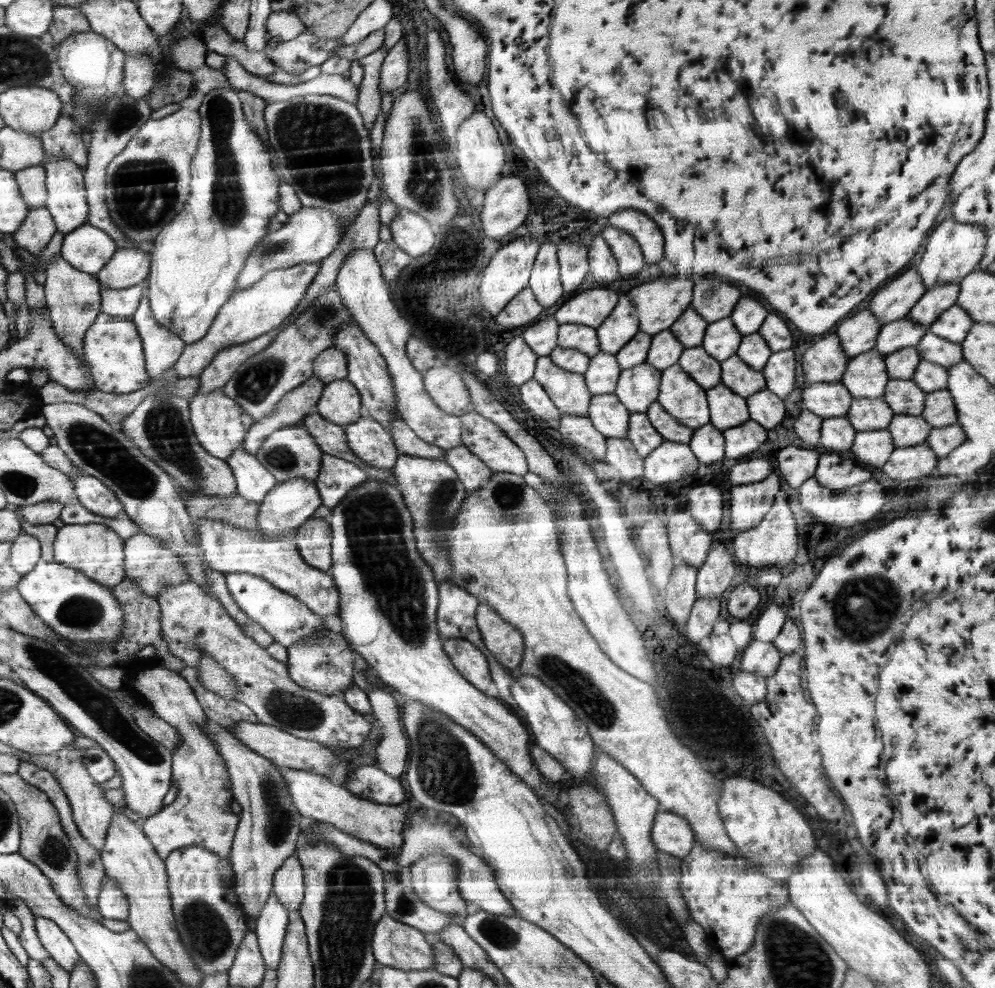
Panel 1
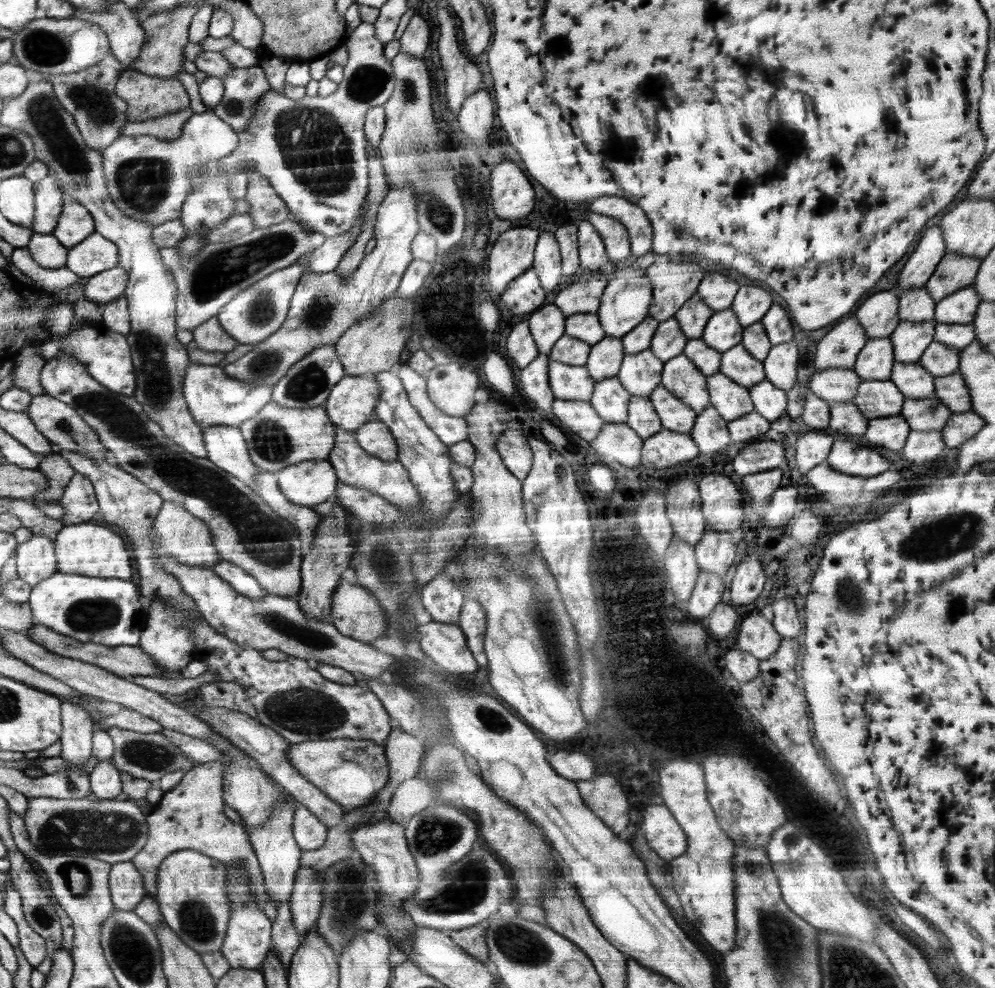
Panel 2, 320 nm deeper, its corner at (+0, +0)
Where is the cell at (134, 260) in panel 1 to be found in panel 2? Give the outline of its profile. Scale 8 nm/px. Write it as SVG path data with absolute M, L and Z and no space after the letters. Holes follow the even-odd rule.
M120 266L84 280L88 302L105 306L107 303L123 296L129 281L129 272Z

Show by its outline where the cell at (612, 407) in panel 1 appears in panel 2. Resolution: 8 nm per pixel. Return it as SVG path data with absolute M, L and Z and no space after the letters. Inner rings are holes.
M616 376L596 381L589 402L605 423L625 423L630 397Z

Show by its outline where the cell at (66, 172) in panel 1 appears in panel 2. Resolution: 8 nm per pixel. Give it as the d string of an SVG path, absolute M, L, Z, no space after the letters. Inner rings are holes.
M63 195L63 209L56 228L51 232L60 244L70 249L95 232L95 219L91 211L77 199Z

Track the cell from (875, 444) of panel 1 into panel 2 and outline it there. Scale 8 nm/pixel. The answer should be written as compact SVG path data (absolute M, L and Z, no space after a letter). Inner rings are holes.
M901 415L870 419L865 439L867 446L880 446L892 452L902 450L911 428Z

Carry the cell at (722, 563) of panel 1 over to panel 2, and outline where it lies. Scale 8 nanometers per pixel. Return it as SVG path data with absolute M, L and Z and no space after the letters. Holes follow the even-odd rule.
M708 527L694 547L700 572L724 577L734 563L737 544L729 531L714 531Z

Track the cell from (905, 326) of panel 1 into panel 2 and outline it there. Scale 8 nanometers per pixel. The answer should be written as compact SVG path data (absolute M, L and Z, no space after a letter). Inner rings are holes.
M912 288L899 296L901 321L926 322L935 318L935 300L925 288Z

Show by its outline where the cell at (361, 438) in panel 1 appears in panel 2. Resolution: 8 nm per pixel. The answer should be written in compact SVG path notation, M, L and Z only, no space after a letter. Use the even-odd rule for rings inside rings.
M376 419L355 430L358 443L368 454L388 461L399 458L398 443L386 423Z

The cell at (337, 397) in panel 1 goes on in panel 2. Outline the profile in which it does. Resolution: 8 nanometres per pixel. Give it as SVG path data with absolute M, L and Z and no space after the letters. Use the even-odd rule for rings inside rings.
M345 374L344 378L341 378L332 387L323 408L327 411L327 415L330 416L331 422L335 424L336 428L342 427L347 431L355 431L368 423L381 396L379 382L371 375Z

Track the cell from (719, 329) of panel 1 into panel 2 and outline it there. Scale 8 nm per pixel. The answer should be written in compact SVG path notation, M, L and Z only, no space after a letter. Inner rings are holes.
M731 308L715 312L708 319L701 340L713 350L722 354L732 349L732 346L741 344L743 326L736 318Z

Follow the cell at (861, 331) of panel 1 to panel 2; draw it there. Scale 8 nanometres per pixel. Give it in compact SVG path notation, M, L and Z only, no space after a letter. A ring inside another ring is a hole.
M887 287L871 295L856 310L854 317L864 328L867 338L884 338L892 334L899 325L899 296Z

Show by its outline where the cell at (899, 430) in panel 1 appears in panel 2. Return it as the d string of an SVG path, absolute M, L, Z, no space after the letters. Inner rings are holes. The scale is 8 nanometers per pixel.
M936 394L928 398L912 398L906 397L900 414L905 418L911 430L941 430L946 421L951 417L953 412L940 402L940 398Z

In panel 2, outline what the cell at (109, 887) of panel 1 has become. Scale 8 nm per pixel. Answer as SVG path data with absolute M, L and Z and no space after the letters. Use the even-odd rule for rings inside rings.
M131 861L111 865L109 892L116 909L133 911L147 895L143 873Z

